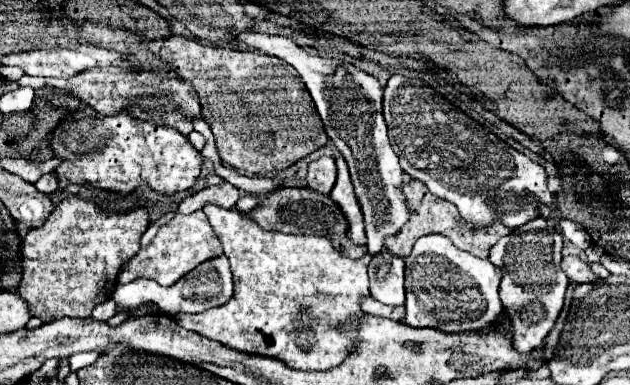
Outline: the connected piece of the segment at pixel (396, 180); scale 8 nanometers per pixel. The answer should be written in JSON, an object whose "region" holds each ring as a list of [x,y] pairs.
{"region":[[[256,32],[256,34],[240,34],[238,44],[258,48],[264,54],[278,56],[296,68],[296,72],[304,80],[316,104],[316,110],[324,122],[324,130],[328,138],[348,162],[354,192],[364,214],[364,224],[368,234],[368,252],[372,256],[378,254],[382,250],[384,238],[390,234],[396,234],[410,218],[410,208],[404,202],[404,194],[402,194],[404,170],[400,168],[398,156],[394,154],[390,146],[390,140],[386,134],[386,122],[382,118],[380,82],[374,76],[358,70],[354,64],[342,62],[338,58],[310,54],[302,46],[294,44],[290,38]]]}

